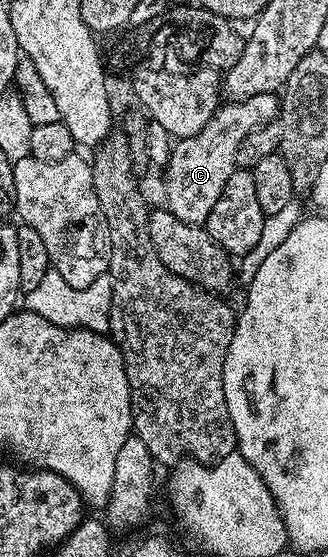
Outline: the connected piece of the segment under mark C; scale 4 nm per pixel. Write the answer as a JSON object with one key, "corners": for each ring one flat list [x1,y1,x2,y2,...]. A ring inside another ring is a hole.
{"corners":[[258,93,258,97,246,97,239,101,228,101,217,110,216,116,185,139,176,139,168,163,162,168,164,175,164,199,166,209,178,217,178,221,207,224,210,209,214,209,226,181,238,170,238,149,250,133,250,129,273,122,279,116,280,101,273,93]]}

